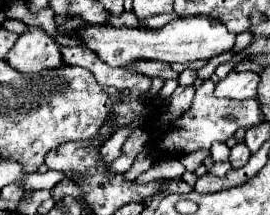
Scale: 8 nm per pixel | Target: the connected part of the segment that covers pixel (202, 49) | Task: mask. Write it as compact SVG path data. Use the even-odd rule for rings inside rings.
M207 16L177 18L163 28L113 28L109 24L95 24L81 28L77 38L109 66L129 66L141 60L159 60L165 64L211 60L219 54L231 52L235 44L235 34L231 34L219 20Z

